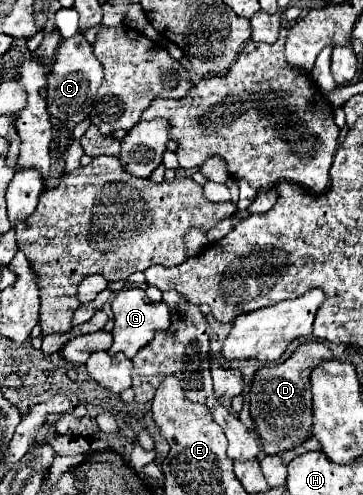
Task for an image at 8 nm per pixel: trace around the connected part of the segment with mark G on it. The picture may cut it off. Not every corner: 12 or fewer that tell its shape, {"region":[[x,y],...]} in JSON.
{"region":[[139,287],[119,291],[109,355],[135,353],[167,331],[169,307]]}

